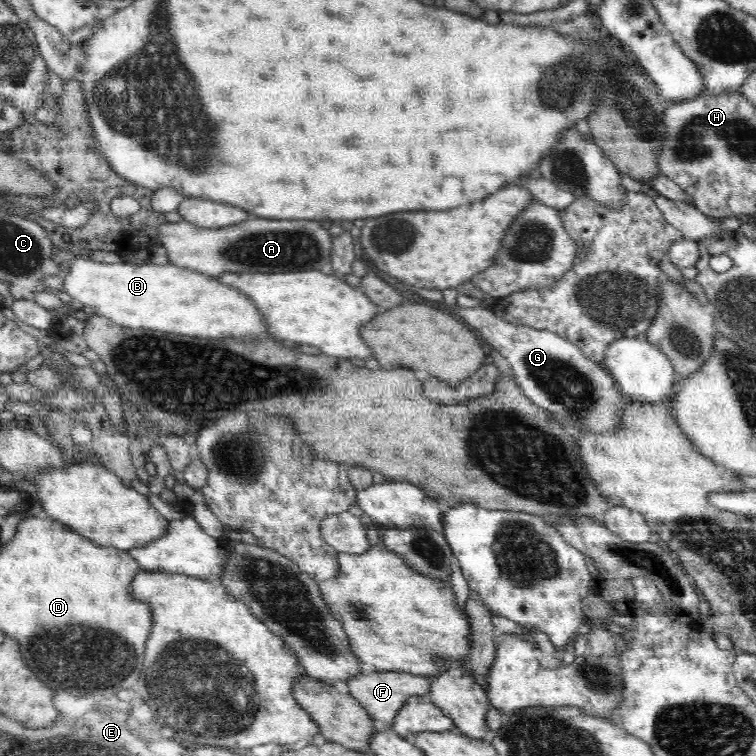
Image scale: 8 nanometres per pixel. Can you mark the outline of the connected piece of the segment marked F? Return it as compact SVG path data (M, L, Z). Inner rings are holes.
M372 670L371 672L363 672L360 676L354 677L346 683L348 685L347 692L358 700L373 720L381 720L388 727L391 727L398 711L405 705L406 701L411 697L428 697L433 681L431 677L410 674L410 672Z

